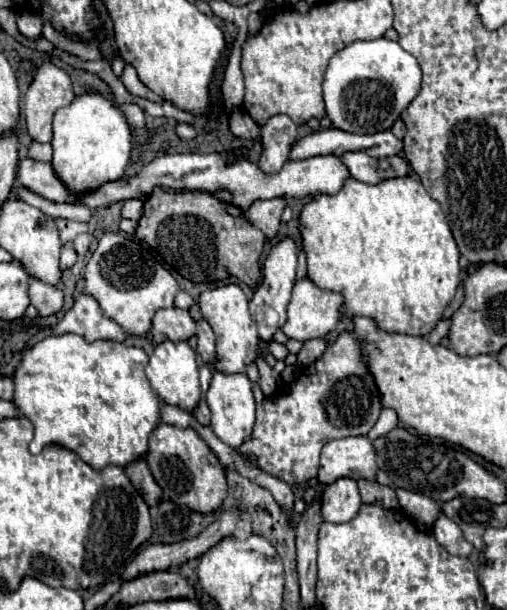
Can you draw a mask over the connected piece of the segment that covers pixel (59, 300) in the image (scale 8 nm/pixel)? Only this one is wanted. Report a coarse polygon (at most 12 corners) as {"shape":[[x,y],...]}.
{"shape":[[30,278],[30,300],[40,316],[62,310],[60,288]]}

